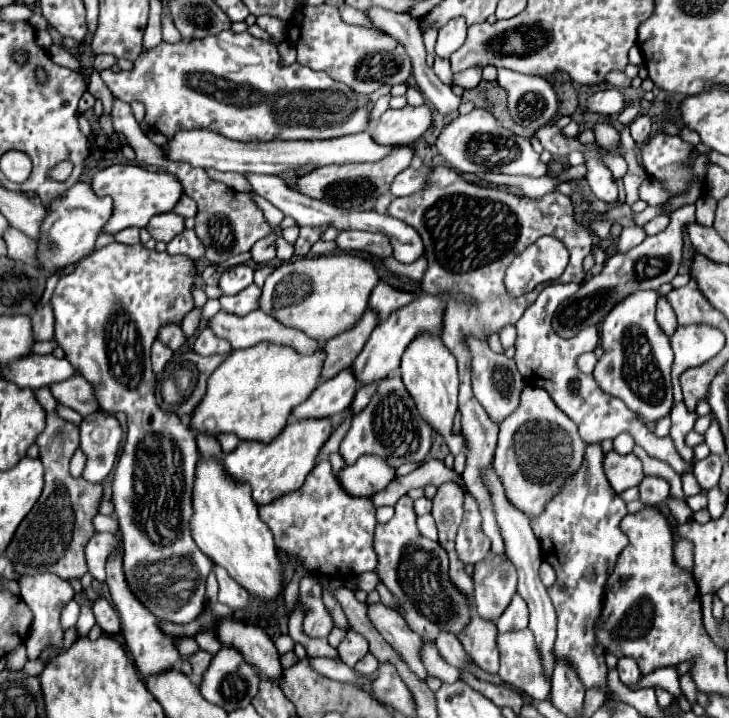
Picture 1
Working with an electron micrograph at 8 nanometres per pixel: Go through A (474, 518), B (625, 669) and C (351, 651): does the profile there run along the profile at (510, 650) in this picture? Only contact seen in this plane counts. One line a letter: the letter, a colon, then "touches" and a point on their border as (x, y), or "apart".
A: apart
B: apart
C: apart

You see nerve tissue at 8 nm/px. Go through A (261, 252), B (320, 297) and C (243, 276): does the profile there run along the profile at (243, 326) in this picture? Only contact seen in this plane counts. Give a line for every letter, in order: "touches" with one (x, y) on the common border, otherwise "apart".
A: apart
B: touches (290, 326)
C: apart

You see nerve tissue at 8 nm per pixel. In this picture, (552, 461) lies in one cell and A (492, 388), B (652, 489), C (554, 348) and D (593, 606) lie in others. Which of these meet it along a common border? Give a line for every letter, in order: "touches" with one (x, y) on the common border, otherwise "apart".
A: touches (516, 405)
B: apart
C: touches (560, 410)
D: touches (562, 485)

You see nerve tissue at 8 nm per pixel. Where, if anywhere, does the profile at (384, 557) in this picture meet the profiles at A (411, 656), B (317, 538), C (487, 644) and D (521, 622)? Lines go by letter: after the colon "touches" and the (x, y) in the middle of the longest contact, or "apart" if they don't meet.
A: touches (409, 626)
B: touches (373, 548)
C: touches (466, 625)
D: apart

